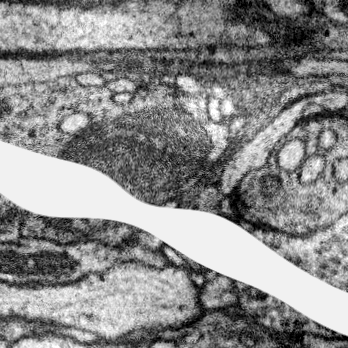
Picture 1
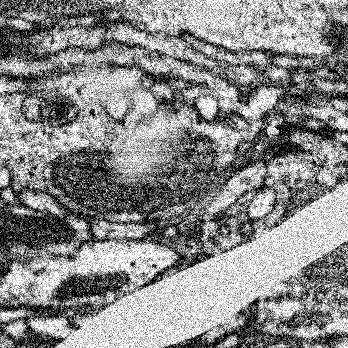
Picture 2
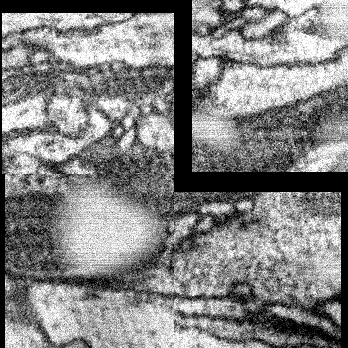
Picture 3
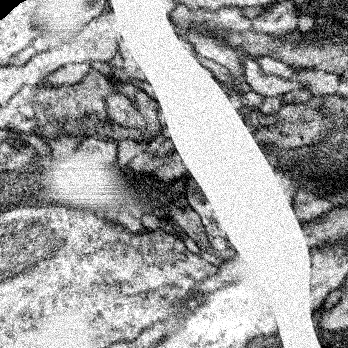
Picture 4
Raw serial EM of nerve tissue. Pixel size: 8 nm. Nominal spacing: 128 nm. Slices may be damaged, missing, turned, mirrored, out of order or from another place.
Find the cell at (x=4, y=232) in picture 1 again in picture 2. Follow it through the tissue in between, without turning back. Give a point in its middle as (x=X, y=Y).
(x=37, y=201)

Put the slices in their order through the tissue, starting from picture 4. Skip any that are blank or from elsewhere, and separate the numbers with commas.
4, 3, 2, 1

